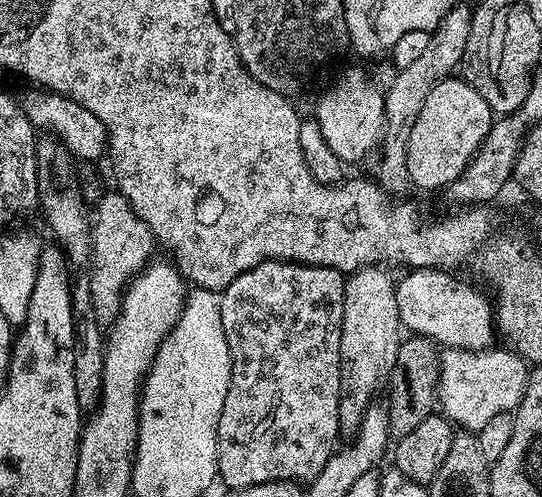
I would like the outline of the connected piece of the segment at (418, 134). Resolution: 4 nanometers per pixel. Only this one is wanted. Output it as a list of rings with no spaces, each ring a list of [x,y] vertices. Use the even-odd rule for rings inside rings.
[[[448,78],[437,82],[433,90],[429,90],[429,98],[425,98],[425,106],[421,106],[421,114],[417,114],[417,122],[413,122],[413,130],[407,143],[407,169],[411,175],[411,183],[418,188],[446,189],[456,180],[468,162],[478,152],[483,139],[489,134],[493,123],[493,113],[485,98],[473,90],[462,78]]]

